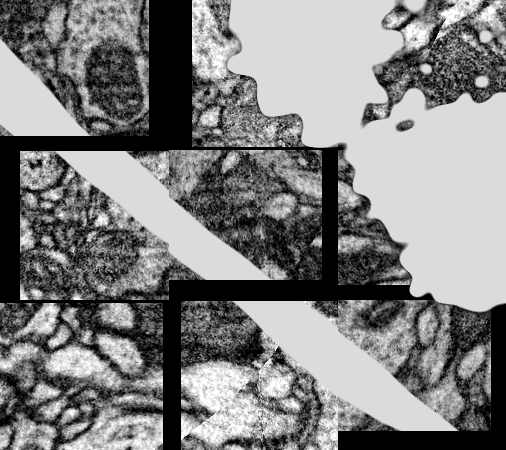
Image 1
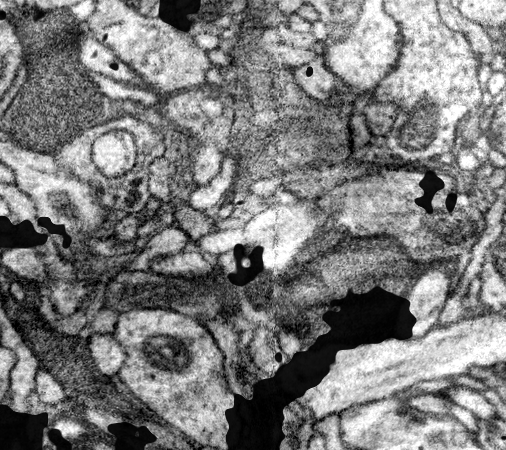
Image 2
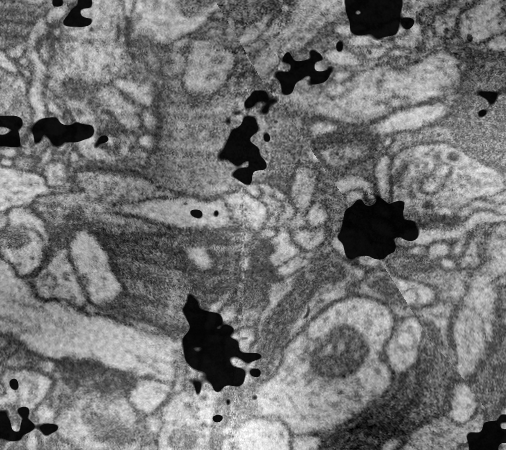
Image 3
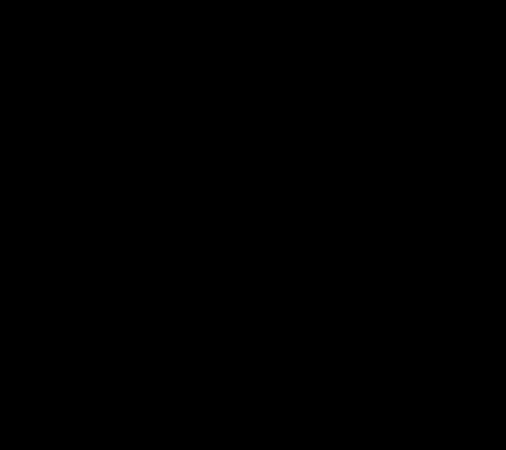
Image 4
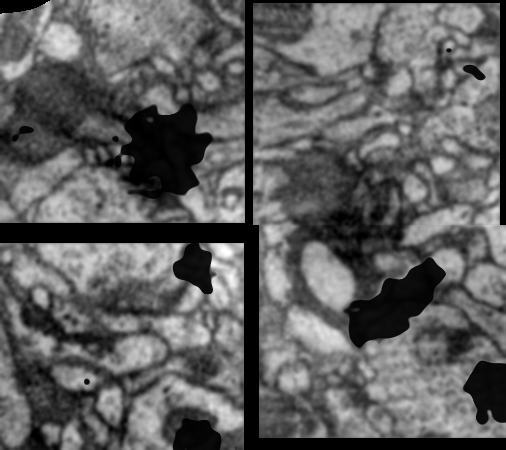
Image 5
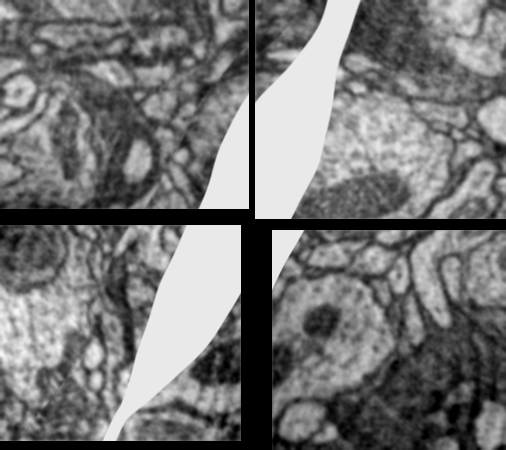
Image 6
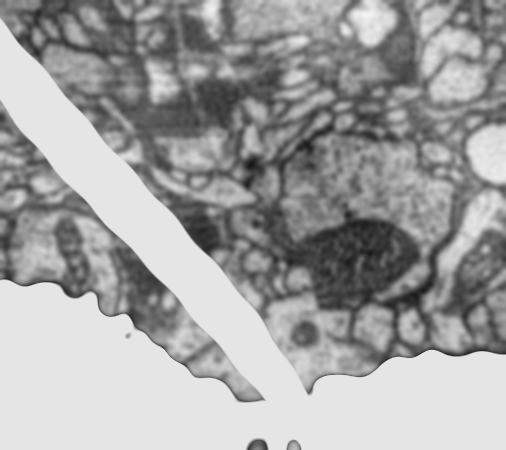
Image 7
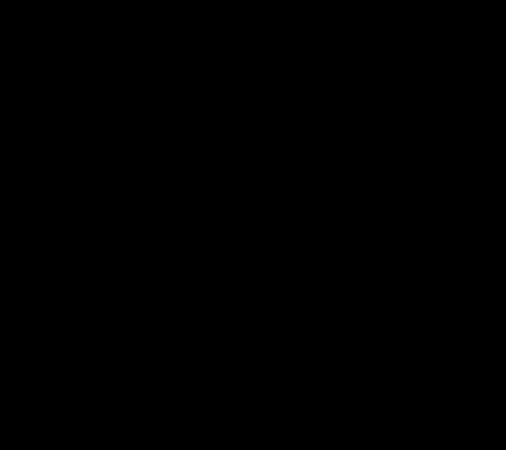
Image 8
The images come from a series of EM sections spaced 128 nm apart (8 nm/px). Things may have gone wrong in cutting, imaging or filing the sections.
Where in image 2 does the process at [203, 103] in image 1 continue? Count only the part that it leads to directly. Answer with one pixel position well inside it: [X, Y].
[380, 118]

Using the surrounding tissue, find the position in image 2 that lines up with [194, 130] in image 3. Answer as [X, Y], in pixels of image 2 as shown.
[326, 128]

